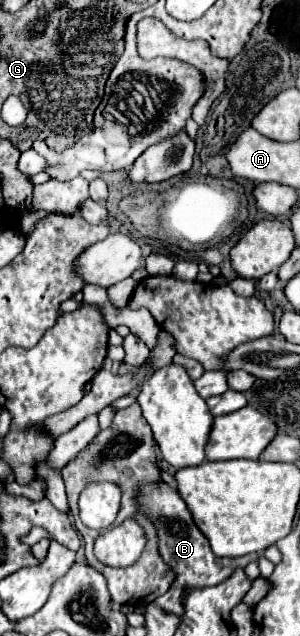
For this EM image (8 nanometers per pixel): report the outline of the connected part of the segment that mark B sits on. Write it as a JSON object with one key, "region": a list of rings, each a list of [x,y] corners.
{"region":[[[161,482],[161,488],[143,488],[139,496],[141,508],[149,514],[151,520],[155,520],[157,532],[159,532],[159,550],[163,560],[177,572],[177,580],[169,588],[167,594],[157,598],[153,604],[159,606],[165,612],[173,612],[175,616],[183,616],[183,594],[187,588],[205,588],[205,586],[217,586],[223,580],[227,580],[237,568],[245,568],[249,562],[257,560],[257,554],[247,554],[241,558],[219,558],[213,554],[209,540],[205,540],[205,534],[195,526],[193,516],[183,502],[183,498],[171,490],[165,482]]]}

